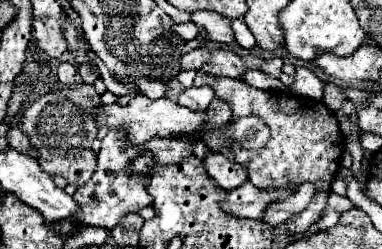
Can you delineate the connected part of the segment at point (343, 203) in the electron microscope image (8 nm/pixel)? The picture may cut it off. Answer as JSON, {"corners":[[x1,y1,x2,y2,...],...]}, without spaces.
{"corners":[[331,192,331,194,329,194,327,208,325,208,325,216,321,216,321,220,319,220,309,232,333,228,333,226,339,222,341,214,347,212,347,210,351,210,351,208,353,208,353,202,351,202,347,196,339,196,339,194,335,194,335,192]]}

